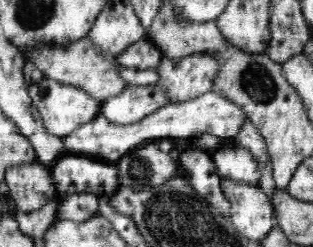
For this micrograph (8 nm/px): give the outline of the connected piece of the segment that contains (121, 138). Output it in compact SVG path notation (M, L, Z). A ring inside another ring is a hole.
M211 90L185 103L168 103L165 108L133 124L115 124L100 114L94 120L78 126L73 132L62 137L62 143L69 154L89 156L112 163L138 147L148 145L149 140L159 138L189 140L209 133L219 138L235 139L247 122L248 117L237 104Z

